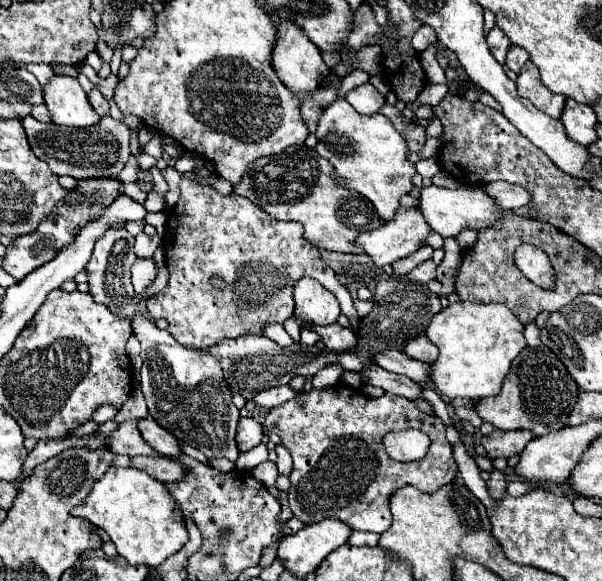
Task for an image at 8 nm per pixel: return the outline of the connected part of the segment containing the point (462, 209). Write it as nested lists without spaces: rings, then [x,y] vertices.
[[[463,184],[455,190],[439,188],[439,186],[421,188],[421,194],[417,198],[417,210],[423,214],[425,222],[443,238],[457,236],[465,226],[473,228],[473,230],[491,226],[491,222],[495,222],[495,218],[501,218],[501,212],[495,210],[495,202],[491,202],[491,198],[487,198],[487,194],[483,194],[483,190],[479,186],[467,186],[467,184]]]

